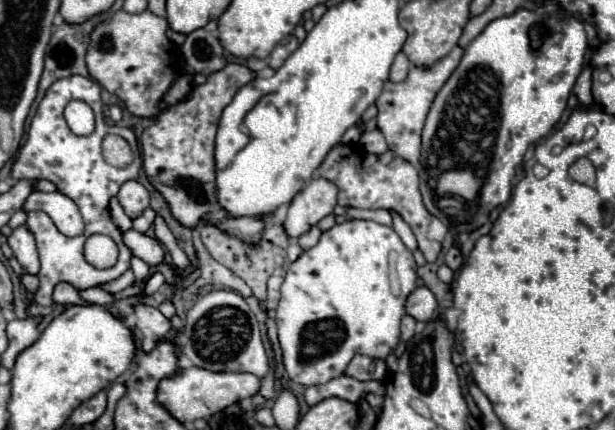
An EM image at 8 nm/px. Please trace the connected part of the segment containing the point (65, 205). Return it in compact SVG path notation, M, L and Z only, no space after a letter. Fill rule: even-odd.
M34 191L26 199L24 209L48 213L50 219L54 221L54 225L68 237L80 235L84 231L84 223L82 223L82 215L78 213L78 205L74 205L74 201L70 201L70 197L66 197L62 193Z

